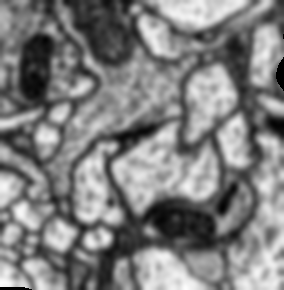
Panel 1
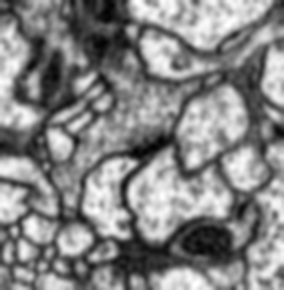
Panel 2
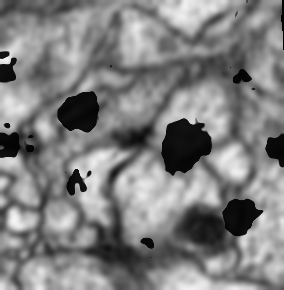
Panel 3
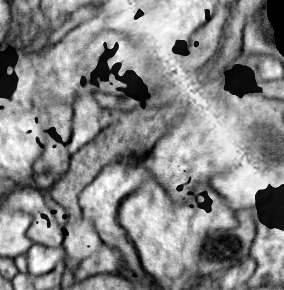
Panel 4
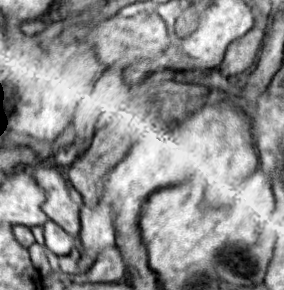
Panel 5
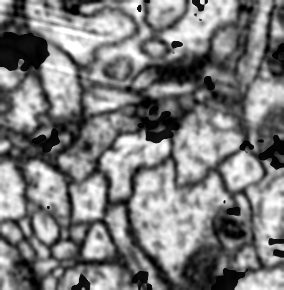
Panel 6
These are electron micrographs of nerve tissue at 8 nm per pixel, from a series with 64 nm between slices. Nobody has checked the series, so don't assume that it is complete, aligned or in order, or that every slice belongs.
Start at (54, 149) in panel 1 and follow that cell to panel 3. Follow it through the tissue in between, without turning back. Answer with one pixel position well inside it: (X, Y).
(47, 133)

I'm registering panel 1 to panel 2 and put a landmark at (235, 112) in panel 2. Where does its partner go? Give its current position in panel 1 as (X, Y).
(223, 93)

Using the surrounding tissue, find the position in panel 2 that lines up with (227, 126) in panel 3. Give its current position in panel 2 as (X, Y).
(237, 136)

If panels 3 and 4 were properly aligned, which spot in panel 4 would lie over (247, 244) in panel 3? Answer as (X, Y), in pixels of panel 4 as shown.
(264, 252)

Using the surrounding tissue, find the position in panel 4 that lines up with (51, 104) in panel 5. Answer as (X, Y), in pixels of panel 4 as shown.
(12, 135)

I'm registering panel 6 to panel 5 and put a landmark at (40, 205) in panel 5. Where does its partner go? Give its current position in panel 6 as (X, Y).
(27, 194)

